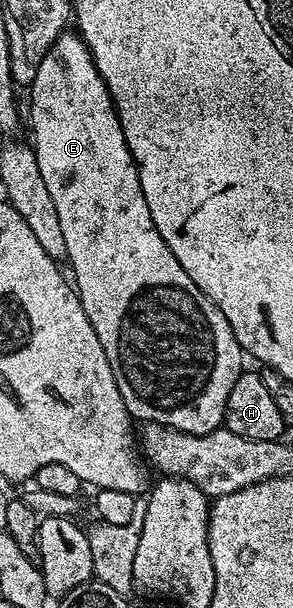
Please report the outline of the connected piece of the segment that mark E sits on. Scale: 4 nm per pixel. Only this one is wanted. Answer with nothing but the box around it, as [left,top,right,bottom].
[28,32,244,434]

